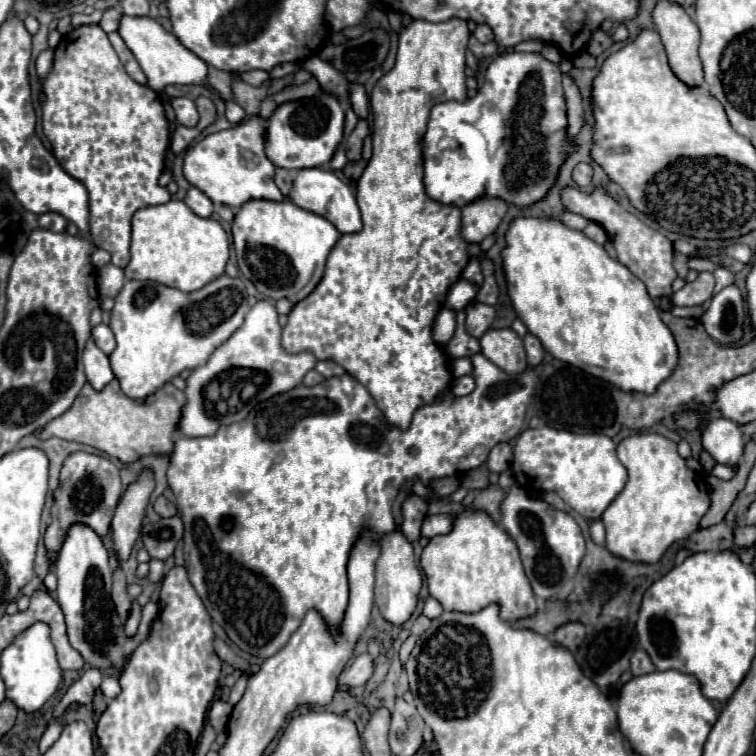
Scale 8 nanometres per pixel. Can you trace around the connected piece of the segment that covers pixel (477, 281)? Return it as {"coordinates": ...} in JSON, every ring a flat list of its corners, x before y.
{"coordinates":[[471,258,469,263,462,272,462,278,473,282,475,286,481,286,483,284,483,272,481,272,481,266,479,266,479,260,477,258]]}

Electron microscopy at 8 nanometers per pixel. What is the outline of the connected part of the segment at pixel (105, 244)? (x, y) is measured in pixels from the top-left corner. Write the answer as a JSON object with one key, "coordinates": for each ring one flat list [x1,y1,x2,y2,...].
{"coordinates":[[79,26,65,34,55,48,55,64,43,82,47,102,42,104,42,128,51,142,53,156,67,174,85,184,89,192,89,232,95,246,111,254,111,262,125,268,129,262,131,218,139,208,165,204,171,200,167,188,157,184,169,148,169,122,165,118,163,102,157,94,143,84,137,84,123,68,107,34,95,26]]}

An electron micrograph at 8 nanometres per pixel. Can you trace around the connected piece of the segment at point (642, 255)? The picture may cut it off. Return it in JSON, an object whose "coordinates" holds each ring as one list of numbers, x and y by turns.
{"coordinates":[[565,186,561,190,561,202,563,202,565,210,569,210,573,214,581,214,593,222,599,222,605,228,609,240,613,242,613,246,617,250,619,262,625,264,637,278,641,278,641,282,647,286,651,298,669,296,671,284,673,284,673,242,667,236,649,228,631,212,623,210,601,186,595,188,595,192,591,192,591,194,585,194,585,192,577,190,575,186]]}

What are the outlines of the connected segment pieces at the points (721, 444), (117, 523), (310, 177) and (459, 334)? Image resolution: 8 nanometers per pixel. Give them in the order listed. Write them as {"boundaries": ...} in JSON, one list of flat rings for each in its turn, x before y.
{"boundaries":[[[713,418,701,432,703,448,713,456,715,462,725,466,737,466,743,456,743,434,739,424,729,418]],[[143,470,135,482,131,482,125,494,119,500,119,506,113,516,111,532,115,540,115,550,121,560,129,558,131,548,141,532,141,522,145,518,145,508,149,504,149,496,155,488,155,478,151,470]],[[303,168,297,172,293,190,291,190,291,200,309,212,315,212,323,218,327,218,341,234,353,234,363,228,361,222,361,212,355,202,355,194,351,186,342,180,335,171,327,168]],[[457,324,457,330,455,330,455,336,449,340,447,344,447,350,451,354,451,358,461,358,461,356,475,356,481,352,481,346,479,346,479,340,469,336,465,326,463,324]]]}

